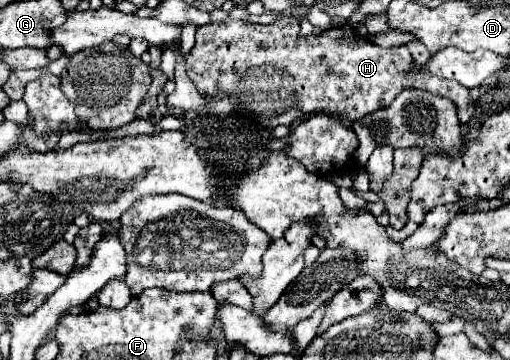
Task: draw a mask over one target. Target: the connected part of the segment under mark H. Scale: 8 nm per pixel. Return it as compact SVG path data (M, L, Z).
M281 17L271 25L245 23L245 21L217 21L207 23L197 29L197 43L187 57L187 75L193 83L199 83L203 95L229 95L233 109L243 113L249 107L249 115L257 119L261 127L291 125L293 121L311 115L311 113L329 113L357 121L367 113L385 109L393 99L405 89L423 89L427 93L447 97L457 105L459 123L469 123L475 113L475 103L471 101L469 89L457 81L439 79L423 75L419 79L407 79L409 69L413 67L413 57L405 45L383 49L373 45L369 39L361 37L351 25L339 25L325 29L321 33L311 33L303 37L299 33L299 21L293 17Z

